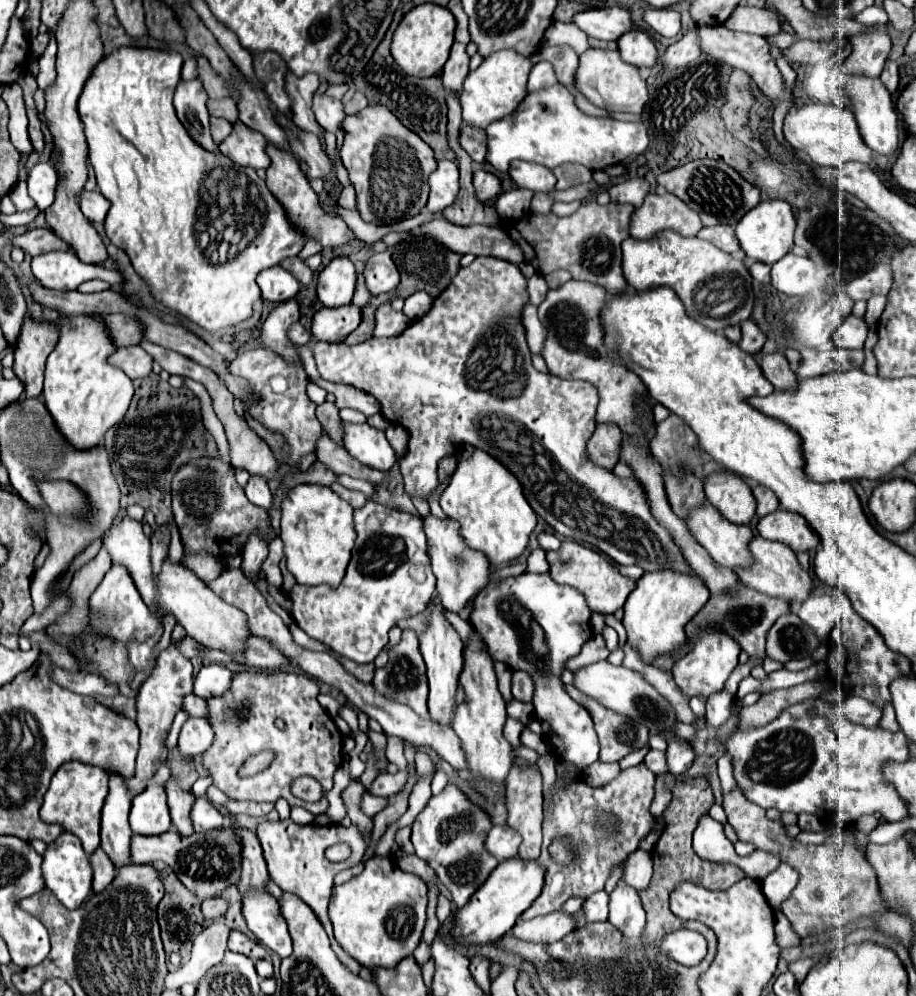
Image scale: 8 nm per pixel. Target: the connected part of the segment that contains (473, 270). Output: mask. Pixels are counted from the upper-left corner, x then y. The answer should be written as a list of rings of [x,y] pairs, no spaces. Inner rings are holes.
[[[476,257],[468,267],[460,267],[458,275],[454,275],[454,279],[450,281],[450,287],[446,287],[446,291],[442,291],[442,295],[438,295],[430,307],[430,311],[426,315],[422,315],[420,319],[416,319],[404,333],[400,333],[398,337],[390,337],[390,339],[368,339],[362,341],[358,345],[346,345],[346,343],[314,343],[312,351],[314,351],[314,359],[318,363],[318,373],[334,383],[346,383],[352,385],[364,393],[374,395],[380,403],[382,403],[382,415],[388,421],[398,421],[398,425],[402,425],[404,429],[408,429],[410,433],[410,443],[408,443],[408,451],[406,455],[398,461],[400,463],[400,473],[404,477],[404,485],[406,491],[410,493],[410,497],[424,497],[428,499],[428,495],[436,489],[438,485],[438,477],[436,477],[436,465],[444,455],[454,455],[460,443],[472,445],[472,447],[480,447],[484,451],[488,451],[490,455],[494,455],[500,463],[504,463],[522,483],[526,499],[530,503],[530,507],[536,511],[536,515],[540,515],[548,525],[554,527],[554,531],[566,539],[572,539],[576,543],[586,543],[596,547],[598,551],[606,553],[610,559],[614,559],[618,565],[638,565],[644,571],[658,571],[658,569],[672,569],[672,571],[680,571],[680,573],[690,573],[690,567],[686,567],[686,559],[682,559],[682,551],[678,551],[678,545],[674,543],[674,539],[670,539],[670,533],[654,519],[654,515],[650,515],[650,507],[646,507],[646,495],[642,495],[642,487],[638,487],[636,479],[622,479],[618,475],[614,475],[614,471],[608,471],[604,467],[596,467],[588,453],[586,453],[586,443],[588,437],[592,437],[594,429],[596,429],[596,405],[598,405],[598,393],[596,389],[586,383],[586,381],[566,381],[560,377],[554,377],[550,373],[540,373],[532,367],[530,361],[530,349],[526,345],[526,335],[524,335],[524,325],[522,325],[522,309],[528,303],[528,291],[524,285],[524,275],[520,273],[520,269],[508,261],[496,259],[496,257]],[[656,547],[660,547],[662,551],[666,551],[668,559],[664,563],[658,561],[658,553]]]

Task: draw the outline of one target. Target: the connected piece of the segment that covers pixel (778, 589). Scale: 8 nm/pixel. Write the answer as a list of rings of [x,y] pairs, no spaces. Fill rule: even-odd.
[[[762,537],[750,539],[750,553],[754,555],[754,567],[746,567],[746,571],[736,571],[740,581],[756,591],[762,591],[770,597],[780,597],[798,607],[810,593],[812,593],[812,579],[810,575],[800,567],[794,551],[786,547],[780,541],[768,541]]]

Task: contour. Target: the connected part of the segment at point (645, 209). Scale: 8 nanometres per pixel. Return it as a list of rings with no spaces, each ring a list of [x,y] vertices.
[[[648,193],[642,207],[630,217],[630,237],[652,239],[666,229],[682,237],[694,237],[702,229],[702,221],[676,195]]]

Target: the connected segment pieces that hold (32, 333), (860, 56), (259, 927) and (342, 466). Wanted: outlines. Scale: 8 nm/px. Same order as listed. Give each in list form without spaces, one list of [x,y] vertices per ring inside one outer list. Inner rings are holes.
[[[24,317],[18,345],[14,347],[14,371],[26,385],[24,397],[38,397],[42,393],[46,359],[58,341],[58,325]]]
[[[872,25],[868,33],[858,33],[850,41],[850,45],[852,45],[852,55],[844,61],[846,73],[848,75],[862,73],[878,77],[892,47],[888,25]]]
[[[246,889],[240,899],[246,925],[256,939],[276,951],[282,959],[288,957],[292,953],[292,939],[286,921],[282,919],[278,901],[268,891],[260,889]]]
[[[326,431],[320,433],[318,441],[316,441],[316,457],[318,461],[322,461],[330,471],[334,473],[346,473],[350,477],[356,479],[366,479],[372,485],[380,485],[386,479],[384,471],[366,467],[362,463],[358,463],[356,459],[352,459],[344,447],[340,447],[338,443],[334,443]]]

